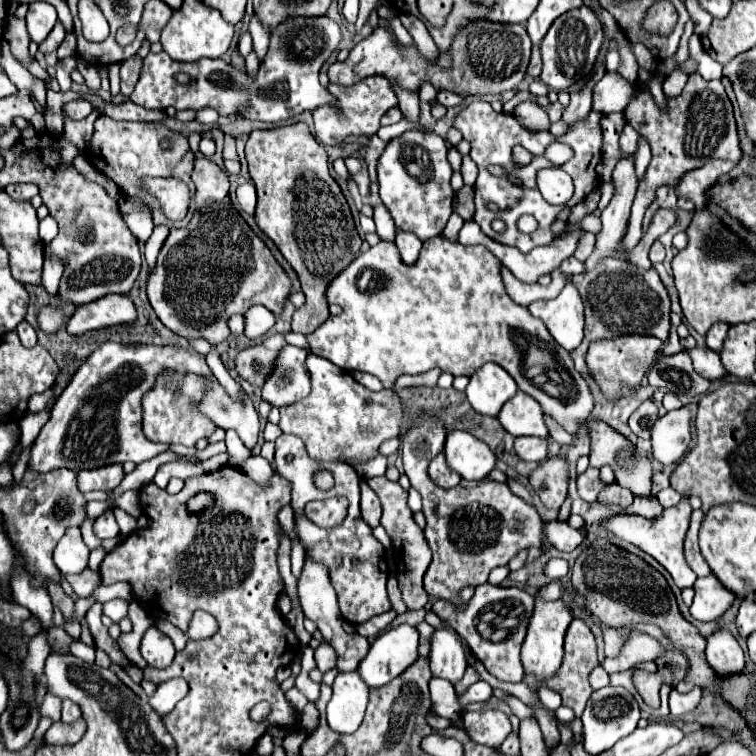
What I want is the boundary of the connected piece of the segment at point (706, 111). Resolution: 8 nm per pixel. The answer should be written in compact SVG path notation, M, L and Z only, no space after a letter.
M693 73L683 89L683 93L675 99L667 99L669 109L659 111L649 91L639 89L637 97L629 103L629 107L623 111L627 123L641 135L647 137L653 159L647 167L645 179L641 179L635 199L633 201L629 223L627 223L627 235L623 237L623 247L629 251L633 249L639 239L643 237L643 219L647 207L655 199L655 189L659 185L675 185L677 179L691 169L703 167L709 159L741 159L741 147L739 147L739 135L737 125L733 117L733 105L721 85L721 81L705 81L699 73Z

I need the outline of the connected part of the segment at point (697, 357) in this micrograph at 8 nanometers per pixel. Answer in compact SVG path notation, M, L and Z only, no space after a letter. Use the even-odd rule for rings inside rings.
M695 347L695 349L689 349L689 355L693 359L693 365L697 369L699 375L703 375L705 379L709 381L715 381L715 379L721 379L727 375L727 369L723 367L721 359L719 359L719 353L707 349L707 347Z

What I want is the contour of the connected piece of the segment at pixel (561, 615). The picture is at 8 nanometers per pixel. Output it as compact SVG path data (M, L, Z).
M537 601L535 603L535 613L531 617L529 623L529 631L525 637L521 648L521 661L525 667L525 673L531 673L537 677L539 683L545 683L547 679L551 679L551 675L561 667L561 659L563 659L563 637L565 631L571 623L571 611L563 601Z

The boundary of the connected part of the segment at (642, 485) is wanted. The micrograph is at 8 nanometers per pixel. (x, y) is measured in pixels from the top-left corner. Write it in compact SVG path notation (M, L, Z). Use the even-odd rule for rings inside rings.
M589 419L585 423L587 427L587 435L591 439L591 467L603 467L609 465L615 474L615 482L621 487L629 489L633 495L637 497L649 497L651 495L651 487L653 487L653 469L651 469L651 461L647 455L643 455L635 443L631 443L629 439L624 438L619 431L615 431L613 427L609 427L607 423L599 421L599 419Z

